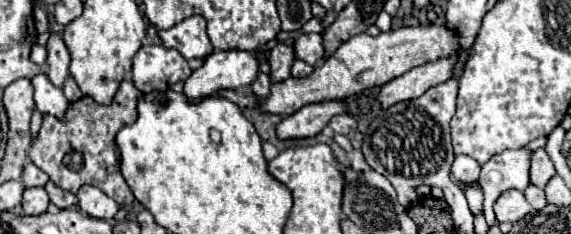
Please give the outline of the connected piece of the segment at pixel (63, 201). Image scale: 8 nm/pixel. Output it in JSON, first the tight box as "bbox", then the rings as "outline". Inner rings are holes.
{"bbox":[45,182,77,208],"outline":[[[47,182],[45,190],[47,190],[51,202],[55,206],[59,206],[59,208],[73,208],[77,204],[77,196],[73,192],[65,192],[57,184],[53,184],[53,182]]]}

